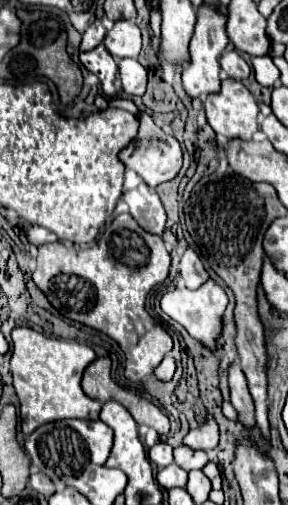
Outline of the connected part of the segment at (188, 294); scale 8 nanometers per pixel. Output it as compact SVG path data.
M213 279L203 283L197 291L177 291L175 289L175 291L165 293L161 299L161 309L171 319L181 323L191 337L205 343L209 349L215 349L215 339L221 333L221 317L223 317L225 307L227 307L227 295L225 295L223 287L219 287Z

